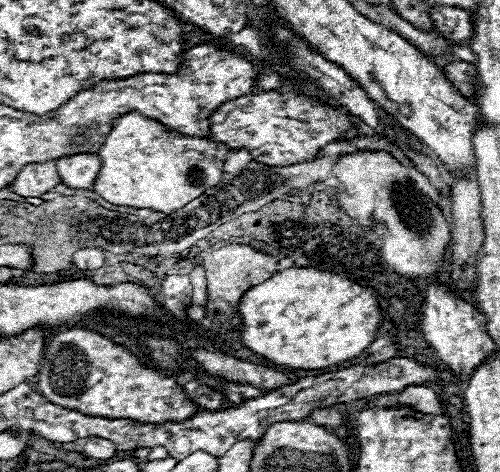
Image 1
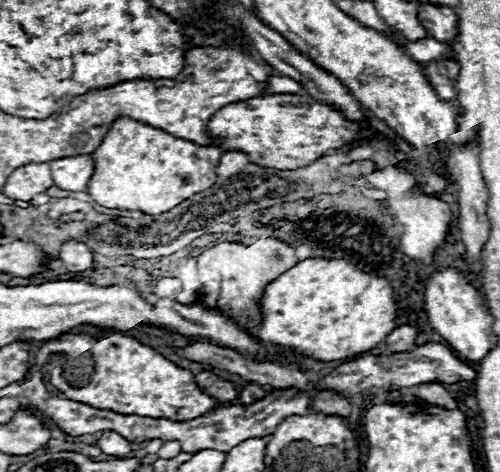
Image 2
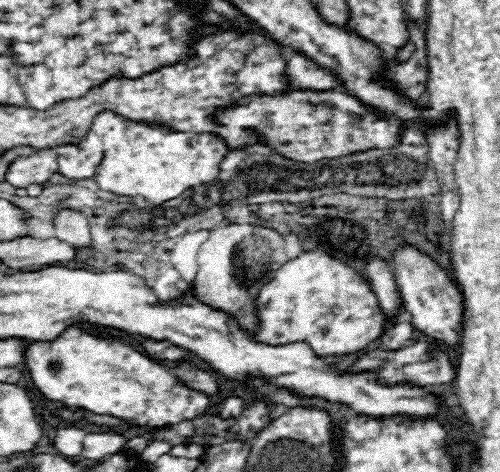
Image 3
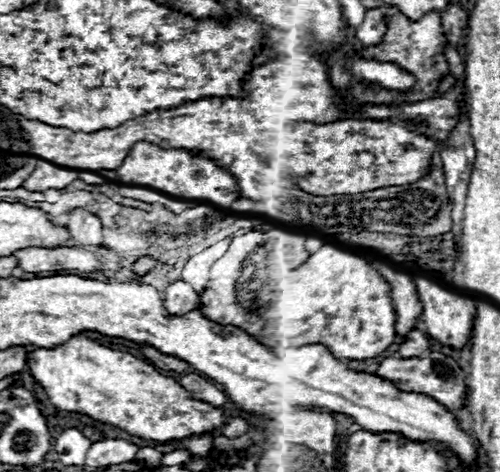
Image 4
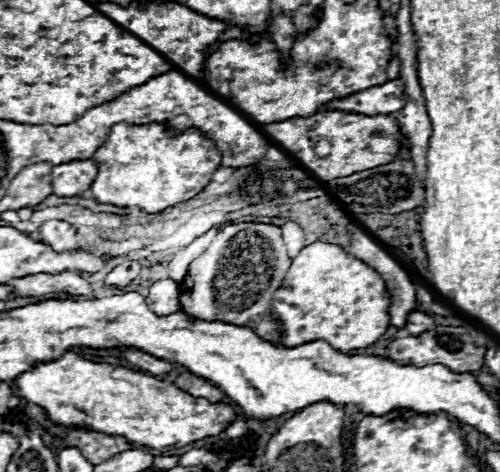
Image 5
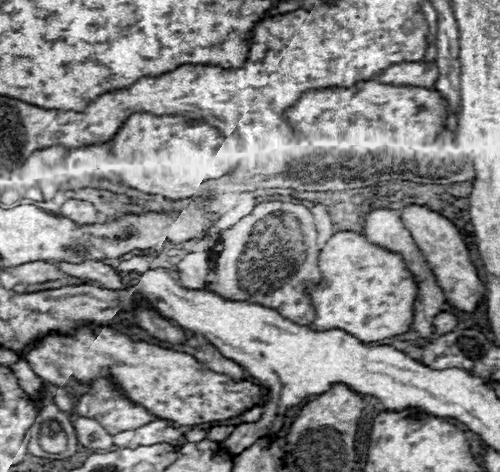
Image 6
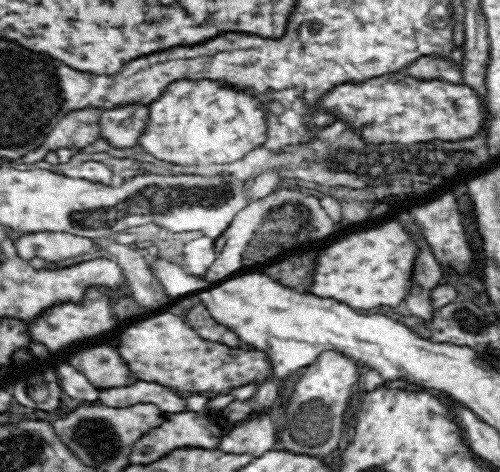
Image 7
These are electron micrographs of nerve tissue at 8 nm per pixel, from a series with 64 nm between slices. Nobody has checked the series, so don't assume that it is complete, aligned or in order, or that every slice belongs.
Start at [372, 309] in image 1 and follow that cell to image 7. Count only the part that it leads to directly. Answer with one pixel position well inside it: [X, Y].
[366, 258]

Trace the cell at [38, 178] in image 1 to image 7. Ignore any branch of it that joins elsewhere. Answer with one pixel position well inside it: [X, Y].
[79, 129]

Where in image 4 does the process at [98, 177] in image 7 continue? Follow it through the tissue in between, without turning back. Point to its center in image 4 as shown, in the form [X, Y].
[86, 229]

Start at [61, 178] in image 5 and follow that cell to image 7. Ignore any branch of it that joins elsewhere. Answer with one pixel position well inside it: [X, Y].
[121, 128]

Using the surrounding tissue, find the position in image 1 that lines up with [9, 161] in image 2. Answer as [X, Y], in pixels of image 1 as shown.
[19, 156]

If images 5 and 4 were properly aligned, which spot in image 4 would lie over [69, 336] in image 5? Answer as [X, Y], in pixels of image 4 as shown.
[82, 316]

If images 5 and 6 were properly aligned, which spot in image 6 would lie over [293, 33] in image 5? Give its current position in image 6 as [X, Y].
[337, 0]

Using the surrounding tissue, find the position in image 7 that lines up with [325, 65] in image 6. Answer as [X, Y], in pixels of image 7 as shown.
[351, 53]

